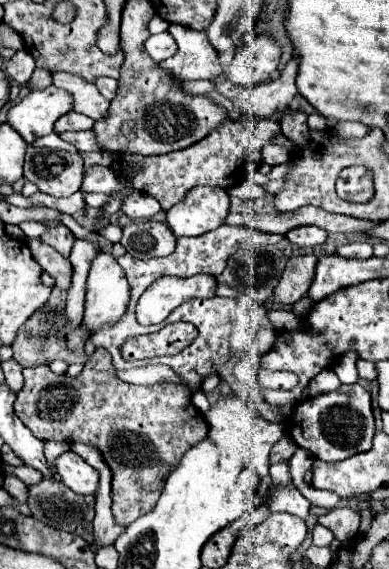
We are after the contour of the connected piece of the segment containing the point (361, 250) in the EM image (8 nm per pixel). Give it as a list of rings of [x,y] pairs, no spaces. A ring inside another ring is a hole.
[[[347,243],[347,245],[341,245],[335,255],[341,255],[345,259],[369,259],[373,257],[373,247],[371,243]]]

